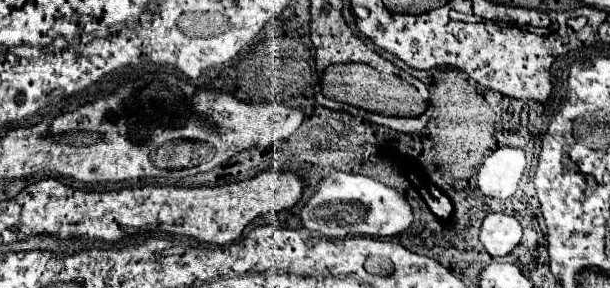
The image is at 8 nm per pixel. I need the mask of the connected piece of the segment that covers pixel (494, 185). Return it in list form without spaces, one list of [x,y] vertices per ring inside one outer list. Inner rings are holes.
[[[515,147],[495,149],[475,173],[479,191],[493,199],[509,199],[525,171],[525,151]]]

